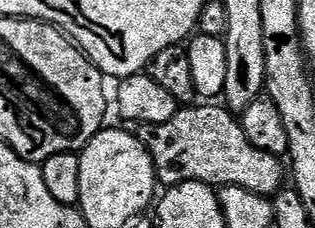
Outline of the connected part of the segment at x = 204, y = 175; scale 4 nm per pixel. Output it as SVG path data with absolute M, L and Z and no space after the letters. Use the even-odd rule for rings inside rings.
M198 102L193 106L179 107L178 113L172 118L168 118L168 122L163 124L144 124L137 129L136 135L142 141L142 145L148 150L148 154L154 163L154 174L157 183L162 186L173 186L175 184L183 184L184 182L200 182L201 184L208 184L215 189L223 188L224 186L244 186L244 190L252 190L252 194L260 194L261 196L273 197L275 192L281 192L284 187L282 181L282 168L284 172L284 164L279 157L268 154L264 150L256 150L256 146L252 146L252 142L248 142L248 138L244 134L239 117L235 115L231 109L225 106L219 106L214 102Z

